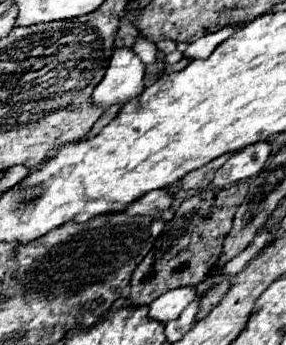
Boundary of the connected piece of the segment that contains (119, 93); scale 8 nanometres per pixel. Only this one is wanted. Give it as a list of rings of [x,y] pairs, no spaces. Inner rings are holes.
[[[116,49],[108,71],[100,85],[94,89],[94,105],[108,109],[114,103],[128,103],[144,91],[144,63],[132,49]]]

